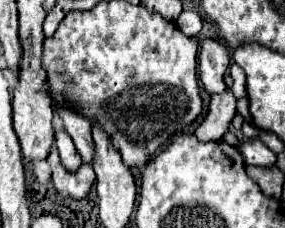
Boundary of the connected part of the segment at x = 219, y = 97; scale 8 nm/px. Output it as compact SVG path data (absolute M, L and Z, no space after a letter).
M230 90L224 94L214 94L210 100L210 110L204 122L196 128L194 136L200 142L220 142L228 132L232 118L236 116L236 98Z

